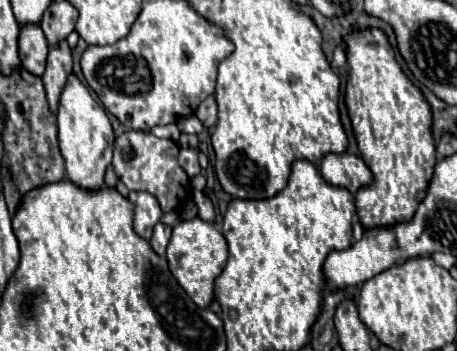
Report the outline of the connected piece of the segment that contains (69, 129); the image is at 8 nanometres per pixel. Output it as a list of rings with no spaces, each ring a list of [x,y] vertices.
[[[75,76],[69,78],[61,94],[59,112],[57,112],[57,128],[59,128],[59,148],[65,158],[67,180],[71,180],[75,186],[83,190],[103,188],[105,170],[113,158],[115,134],[105,110],[91,98],[89,90]]]

